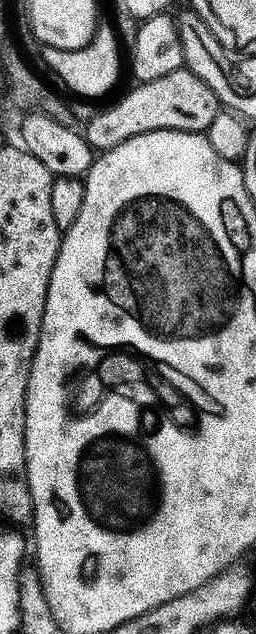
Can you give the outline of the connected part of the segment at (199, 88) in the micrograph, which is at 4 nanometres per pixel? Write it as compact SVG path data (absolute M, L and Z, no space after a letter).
M187 67L173 70L162 78L153 78L134 85L116 104L103 108L85 127L87 141L96 150L106 150L149 130L181 130L206 133L213 118L221 111L217 94Z

